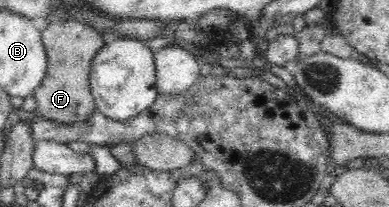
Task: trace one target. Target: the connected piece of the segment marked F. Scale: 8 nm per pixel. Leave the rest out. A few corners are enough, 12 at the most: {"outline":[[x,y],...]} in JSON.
{"outline":[[52,19],[42,31],[48,72],[37,111],[57,124],[97,111],[93,25]]}

